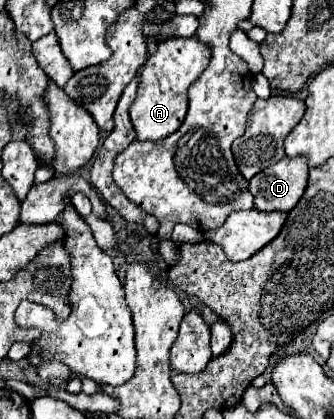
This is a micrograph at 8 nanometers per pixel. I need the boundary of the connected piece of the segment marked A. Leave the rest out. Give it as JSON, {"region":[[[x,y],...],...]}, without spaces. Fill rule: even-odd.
{"region":[[[197,37],[167,39],[159,43],[157,51],[147,59],[147,63],[141,69],[137,99],[129,109],[131,123],[135,127],[139,141],[159,141],[181,127],[189,109],[187,103],[189,85],[195,83],[197,77],[205,71],[209,59],[211,59],[211,47],[201,43]]]}

